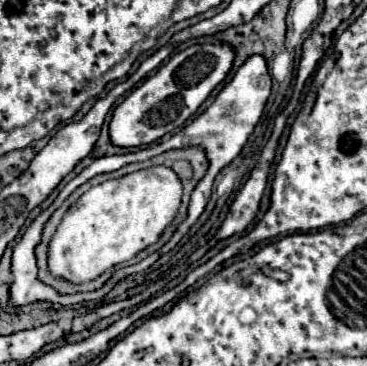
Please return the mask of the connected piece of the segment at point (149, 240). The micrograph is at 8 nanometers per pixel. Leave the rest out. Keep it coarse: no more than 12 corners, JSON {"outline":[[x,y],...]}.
{"outline":[[151,166],[89,188],[47,270],[85,284],[155,244],[181,178]]}

